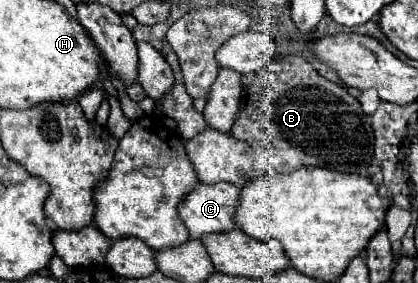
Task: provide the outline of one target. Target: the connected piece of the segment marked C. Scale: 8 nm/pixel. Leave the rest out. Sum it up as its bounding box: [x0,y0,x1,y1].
[178,182,238,238]

